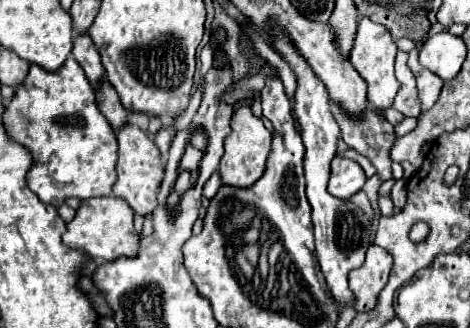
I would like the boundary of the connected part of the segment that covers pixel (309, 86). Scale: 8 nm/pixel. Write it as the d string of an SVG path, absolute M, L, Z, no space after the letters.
M281 29L269 31L275 49L287 59L297 75L297 91L295 91L295 115L301 123L301 135L305 143L305 181L307 181L307 197L313 207L313 229L315 229L315 247L317 247L317 261L321 273L325 275L329 293L337 299L337 305L353 307L355 295L347 285L347 275L351 269L357 269L365 261L367 247L371 241L371 219L349 199L337 199L329 195L327 181L329 181L329 165L337 153L337 139L339 139L339 125L331 115L329 109L329 93L325 85L315 77L309 69L307 61L297 53L293 43L289 43L287 33Z

